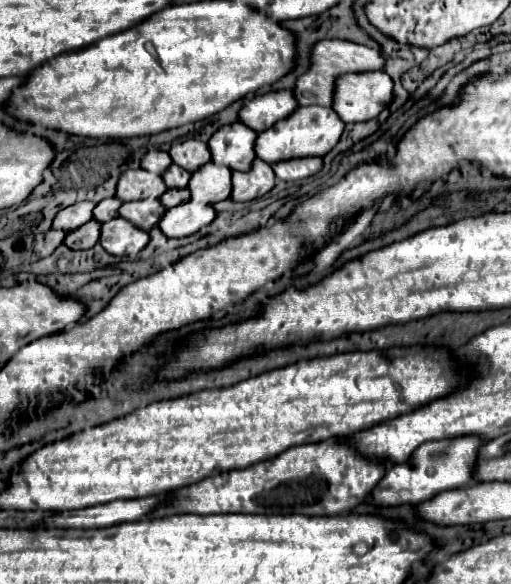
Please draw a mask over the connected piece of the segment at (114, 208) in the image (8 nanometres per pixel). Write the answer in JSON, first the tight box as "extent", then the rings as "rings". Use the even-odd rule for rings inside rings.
{"extent":[94,197,122,223],"rings":[[[110,197],[110,199],[102,199],[96,209],[94,209],[94,219],[100,223],[110,221],[112,217],[118,215],[118,207],[122,205],[122,201],[118,197]]]}

